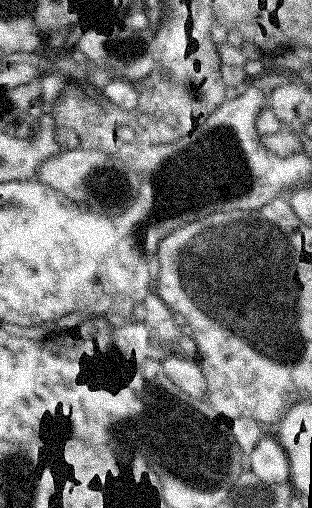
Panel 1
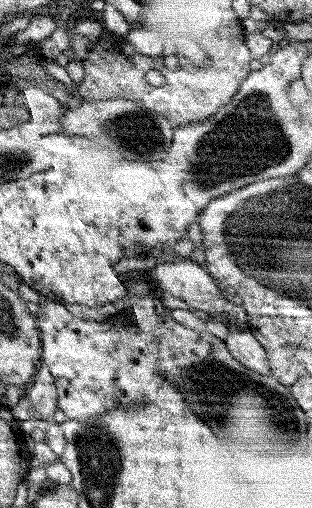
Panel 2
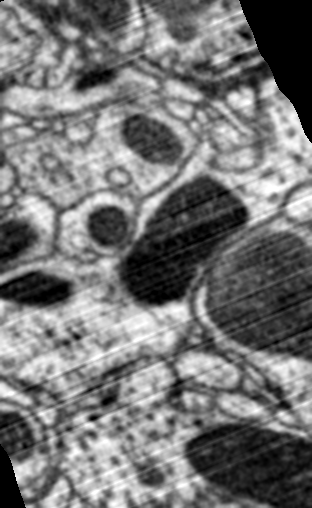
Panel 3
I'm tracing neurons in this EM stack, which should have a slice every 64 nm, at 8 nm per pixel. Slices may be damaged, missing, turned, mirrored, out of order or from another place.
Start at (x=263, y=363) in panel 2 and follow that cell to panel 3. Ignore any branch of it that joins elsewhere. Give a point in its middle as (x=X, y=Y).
(x=237, y=404)

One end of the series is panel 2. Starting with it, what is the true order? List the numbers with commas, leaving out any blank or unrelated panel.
2, 1, 3

